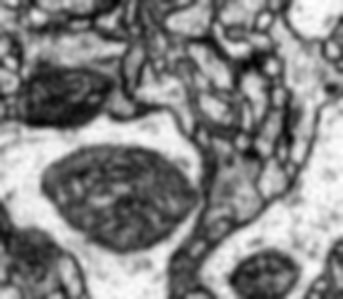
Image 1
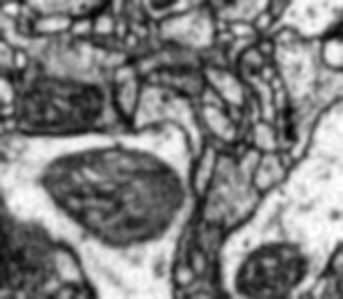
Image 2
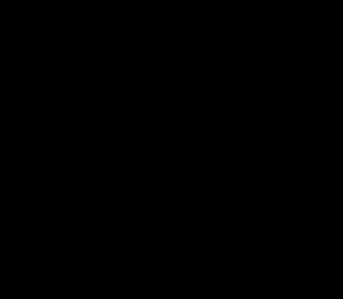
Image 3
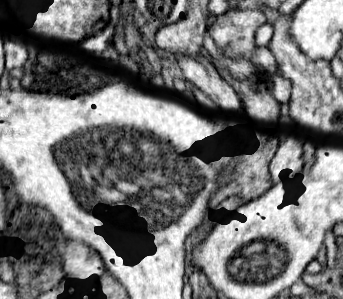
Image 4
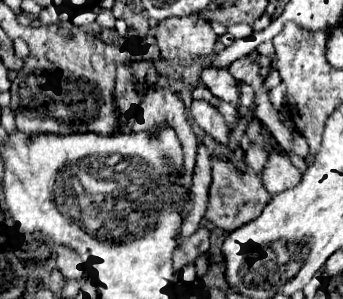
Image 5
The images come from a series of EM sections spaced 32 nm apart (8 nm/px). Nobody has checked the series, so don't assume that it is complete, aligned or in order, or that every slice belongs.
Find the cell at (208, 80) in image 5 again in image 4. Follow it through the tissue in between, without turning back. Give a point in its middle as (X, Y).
(199, 70)

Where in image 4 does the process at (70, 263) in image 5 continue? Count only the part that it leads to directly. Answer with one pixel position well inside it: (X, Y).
(85, 269)

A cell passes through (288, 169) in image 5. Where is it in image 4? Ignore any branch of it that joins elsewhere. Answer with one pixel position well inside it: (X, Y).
(288, 161)

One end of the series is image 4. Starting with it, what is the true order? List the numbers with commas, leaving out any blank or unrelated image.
4, 1, 2, 5

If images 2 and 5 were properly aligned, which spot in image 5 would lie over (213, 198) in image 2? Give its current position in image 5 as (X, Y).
(214, 200)

